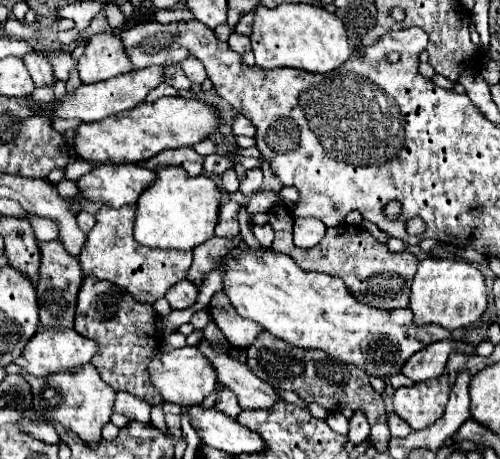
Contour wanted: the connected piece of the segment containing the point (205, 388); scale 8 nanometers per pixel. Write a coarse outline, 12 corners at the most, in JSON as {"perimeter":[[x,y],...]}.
{"perimeter":[[198,346],[160,352],[148,372],[164,402],[194,406],[218,388]]}

